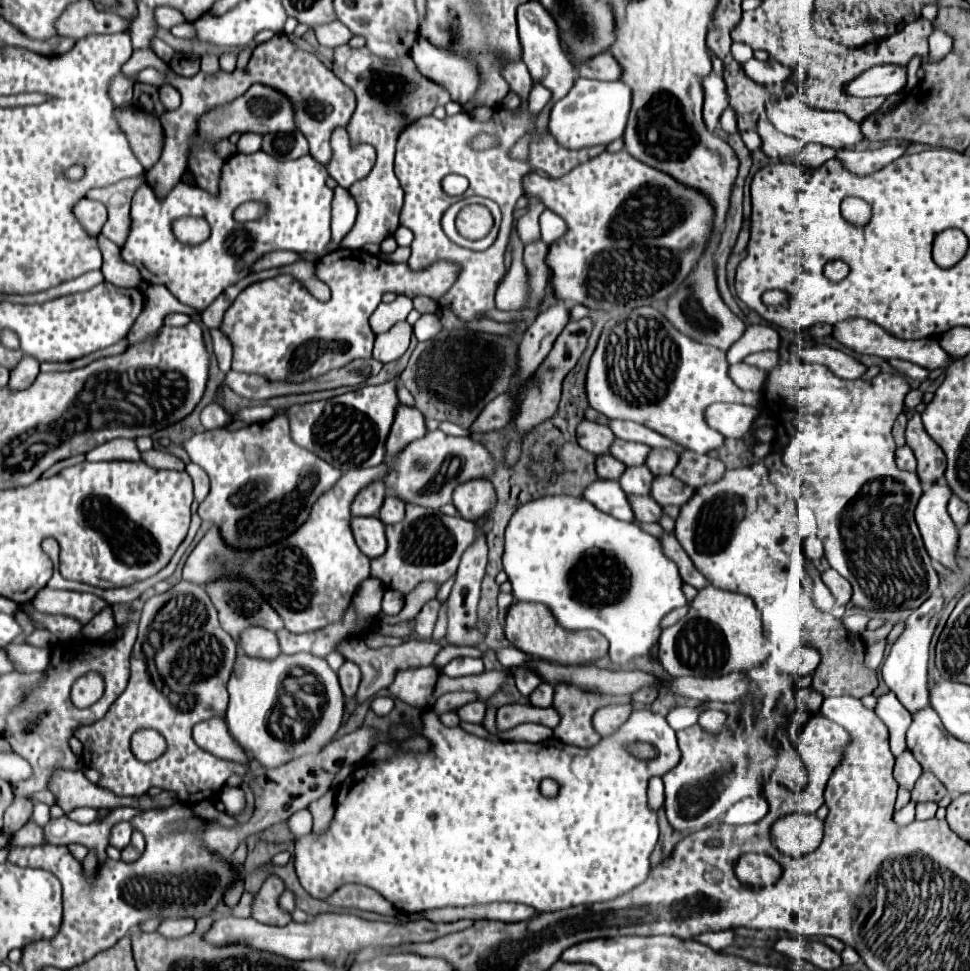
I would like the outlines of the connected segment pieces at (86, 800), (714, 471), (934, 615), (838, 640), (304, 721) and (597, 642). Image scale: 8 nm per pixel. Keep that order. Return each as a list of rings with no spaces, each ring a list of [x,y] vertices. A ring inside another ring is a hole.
[[[57,770],[51,776],[49,782],[49,790],[55,794],[57,805],[67,814],[75,810],[77,806],[91,806],[97,810],[111,810],[117,806],[133,806],[133,808],[153,808],[157,806],[167,806],[177,802],[175,794],[171,792],[161,792],[159,796],[139,796],[139,798],[125,798],[125,796],[117,796],[111,790],[105,790],[93,782],[89,782],[85,778],[85,774],[81,770],[73,772],[73,770]]]
[[[685,450],[679,456],[679,464],[673,470],[673,476],[679,478],[683,484],[697,490],[705,484],[713,484],[713,482],[721,480],[725,470],[727,468],[719,458],[709,458],[707,454],[697,454],[697,452]]]
[[[929,598],[925,600],[913,614],[905,620],[905,629],[895,644],[889,650],[889,656],[885,658],[885,664],[881,668],[883,680],[889,686],[891,692],[901,700],[901,704],[915,712],[919,708],[925,708],[929,704],[929,688],[927,688],[927,658],[929,658],[929,646],[935,632],[935,626],[939,622],[943,610],[943,598]]]
[[[825,616],[807,636],[807,646],[819,650],[821,654],[821,662],[817,666],[817,670],[813,672],[813,682],[811,688],[817,690],[819,694],[823,694],[823,698],[829,696],[853,696],[853,698],[861,698],[865,694],[871,694],[877,688],[877,674],[871,670],[865,670],[863,666],[863,654],[865,654],[865,646],[861,642],[859,634],[847,632],[841,624],[841,620],[833,618],[833,616]]]
[[[281,654],[271,662],[237,656],[227,690],[229,706],[225,722],[229,734],[243,750],[251,752],[263,768],[283,766],[293,758],[323,750],[343,720],[345,698],[337,674],[325,658],[311,654]],[[287,706],[299,706],[299,718],[285,716]]]
[[[515,602],[509,608],[507,620],[505,620],[505,636],[511,642],[511,646],[519,648],[521,652],[553,664],[563,664],[563,666],[591,664],[607,656],[607,650],[609,650],[609,642],[597,630],[567,632],[557,622],[553,622],[553,616],[545,606],[527,604],[527,602]]]

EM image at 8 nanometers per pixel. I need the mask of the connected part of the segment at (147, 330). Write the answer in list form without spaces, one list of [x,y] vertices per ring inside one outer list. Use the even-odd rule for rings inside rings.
[[[149,286],[145,290],[145,308],[127,336],[129,346],[155,340],[159,330],[163,328],[165,316],[173,313],[200,314],[195,308],[179,302],[165,286]]]

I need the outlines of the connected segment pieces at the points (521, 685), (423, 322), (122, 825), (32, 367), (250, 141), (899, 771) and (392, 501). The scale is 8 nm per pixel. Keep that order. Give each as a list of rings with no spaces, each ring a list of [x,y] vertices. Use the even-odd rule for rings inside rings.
[[[519,668],[519,670],[515,672],[515,684],[517,684],[519,692],[527,698],[527,696],[539,686],[539,676],[537,676],[535,672],[529,672],[529,670]]]
[[[423,314],[413,326],[413,334],[417,336],[419,342],[423,342],[423,340],[433,338],[441,328],[443,326],[441,326],[441,320],[437,318],[437,314]]]
[[[119,822],[113,830],[111,830],[111,846],[115,846],[117,850],[123,850],[129,842],[131,842],[131,834],[133,834],[133,828],[129,822]]]
[[[23,358],[21,364],[17,364],[17,368],[11,370],[11,380],[9,380],[9,388],[13,390],[25,390],[29,388],[35,378],[39,376],[39,362],[35,358]]]
[[[241,134],[237,142],[237,152],[241,154],[253,154],[261,148],[261,134]]]
[[[905,750],[905,752],[895,760],[893,778],[897,780],[897,784],[899,784],[901,788],[907,788],[907,790],[911,792],[919,776],[921,776],[921,766],[919,766],[919,762],[909,754],[909,750]]]
[[[387,494],[381,510],[379,510],[379,520],[383,524],[397,524],[405,518],[405,502],[393,494]]]

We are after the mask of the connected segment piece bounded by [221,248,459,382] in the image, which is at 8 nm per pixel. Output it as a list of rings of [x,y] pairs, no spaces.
[[[339,248],[335,252],[325,254],[321,262],[317,262],[317,278],[327,282],[327,286],[331,288],[329,302],[315,300],[305,288],[301,288],[301,284],[293,276],[275,276],[269,280],[255,282],[235,298],[235,302],[227,308],[223,318],[221,330],[233,342],[233,370],[245,374],[257,374],[275,382],[305,382],[305,380],[319,378],[329,370],[347,366],[357,358],[371,358],[375,334],[369,326],[369,316],[379,306],[381,296],[385,292],[403,292],[409,298],[425,294],[437,300],[455,282],[453,278],[457,276],[457,270],[459,268],[453,266],[451,262],[435,262],[433,266],[421,270],[419,274],[419,272],[411,272],[407,264],[393,264],[385,260],[381,262],[377,256],[365,250]]]

